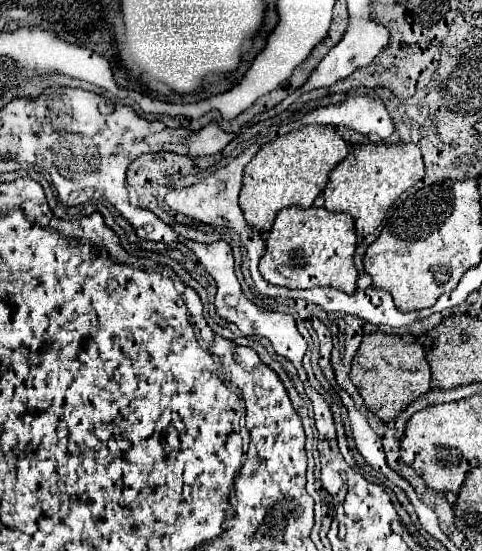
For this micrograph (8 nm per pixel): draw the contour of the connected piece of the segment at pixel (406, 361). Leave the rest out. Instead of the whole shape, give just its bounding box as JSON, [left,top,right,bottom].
[351,331,431,423]

